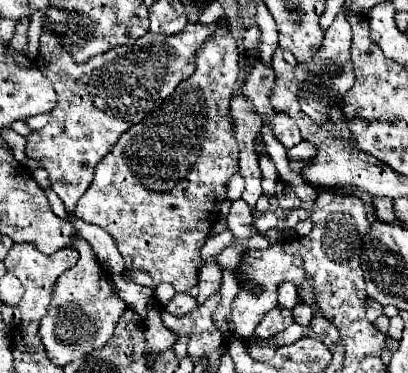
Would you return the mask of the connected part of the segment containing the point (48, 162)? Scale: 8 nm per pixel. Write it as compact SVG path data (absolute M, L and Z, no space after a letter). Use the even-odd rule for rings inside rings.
M187 23L187 27L181 33L175 35L157 35L157 33L145 33L139 37L133 45L119 45L109 49L103 55L95 55L85 63L75 63L73 57L63 49L63 37L59 33L53 33L49 27L41 31L41 41L39 41L39 55L35 59L37 67L41 73L45 73L55 91L57 91L57 107L51 111L53 117L51 121L31 133L27 137L27 147L25 153L27 157L39 159L43 163L43 169L49 173L51 187L63 201L65 209L71 213L79 201L79 197L89 189L93 181L93 171L95 165L113 149L117 139L135 123L145 119L151 111L155 111L171 91L193 73L195 67L195 53L197 49L215 33L217 23L203 25L203 23Z

